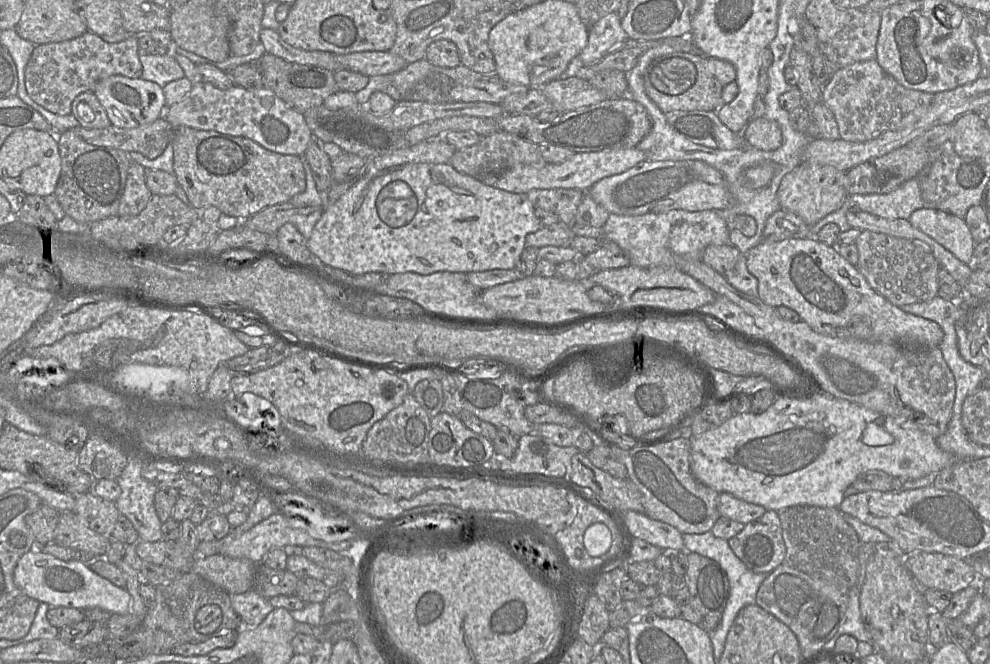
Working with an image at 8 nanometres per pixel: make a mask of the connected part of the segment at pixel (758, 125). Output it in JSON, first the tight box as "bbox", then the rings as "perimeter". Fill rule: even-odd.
{"bbox":[742,117,782,151],"perimeter":[[[760,117],[749,121],[742,132],[747,145],[764,151],[778,149],[782,145],[782,132],[775,121]]]}

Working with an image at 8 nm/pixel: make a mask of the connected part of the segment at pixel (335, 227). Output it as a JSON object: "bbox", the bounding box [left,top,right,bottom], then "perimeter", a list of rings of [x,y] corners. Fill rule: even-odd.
{"bbox":[307,163,542,274],"perimeter":[[[410,163],[358,177],[346,193],[324,209],[307,247],[314,261],[352,274],[510,270],[526,247],[526,236],[542,227],[534,210],[526,194],[486,185],[479,178],[458,172],[449,163]]]}

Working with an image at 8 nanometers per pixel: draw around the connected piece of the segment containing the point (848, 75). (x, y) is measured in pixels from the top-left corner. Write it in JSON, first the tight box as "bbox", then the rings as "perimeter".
{"bbox":[823,59,934,142],"perimeter":[[[877,59],[839,68],[823,86],[823,102],[832,111],[840,138],[865,142],[886,131],[899,130],[915,123],[932,104],[934,94],[902,86],[889,75]]]}

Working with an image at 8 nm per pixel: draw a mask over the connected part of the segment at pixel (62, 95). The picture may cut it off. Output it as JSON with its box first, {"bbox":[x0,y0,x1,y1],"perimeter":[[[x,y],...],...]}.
{"bbox":[25,31,141,115],"perimeter":[[[87,31],[71,40],[36,45],[25,68],[25,87],[29,96],[45,109],[58,115],[69,115],[76,96],[93,92],[100,81],[113,75],[141,78],[137,36],[129,36],[119,43],[108,43]]]}

